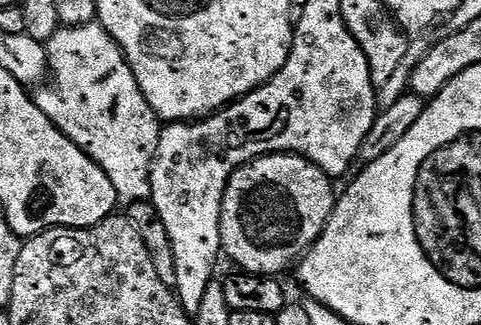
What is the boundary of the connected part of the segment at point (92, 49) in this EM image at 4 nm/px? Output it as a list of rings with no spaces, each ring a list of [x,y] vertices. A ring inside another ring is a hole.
[[[95,22],[79,28],[61,27],[51,40],[46,41],[46,62],[49,75],[54,76],[54,92],[33,93],[34,101],[48,114],[50,121],[64,135],[76,142],[84,154],[88,154],[108,174],[112,186],[116,186],[116,194],[123,205],[129,206],[150,199],[150,171],[156,154],[158,136],[163,125],[158,115],[148,106],[132,70],[128,66],[126,56],[118,43]]]

